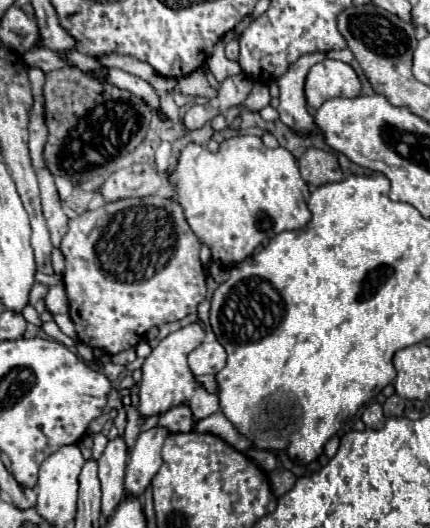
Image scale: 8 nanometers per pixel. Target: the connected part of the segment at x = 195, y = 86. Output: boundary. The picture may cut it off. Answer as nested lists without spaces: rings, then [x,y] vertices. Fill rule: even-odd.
[[[197,70],[191,72],[189,76],[183,76],[177,86],[173,88],[175,94],[189,94],[189,96],[205,96],[205,98],[213,98],[217,92],[207,84],[205,72]]]

